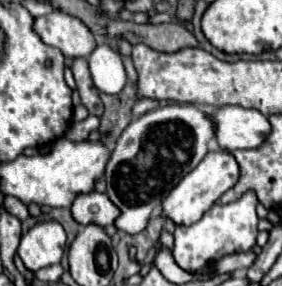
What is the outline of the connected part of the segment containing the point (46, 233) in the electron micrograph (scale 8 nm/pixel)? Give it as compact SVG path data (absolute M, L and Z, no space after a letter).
M46 220L34 224L20 240L18 256L28 270L58 264L66 246L66 232L60 222Z

